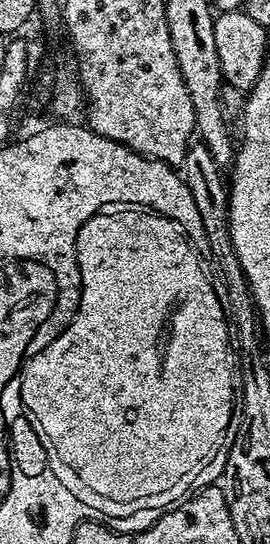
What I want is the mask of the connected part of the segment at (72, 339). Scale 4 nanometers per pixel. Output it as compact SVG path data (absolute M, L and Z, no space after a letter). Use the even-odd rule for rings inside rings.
M120 207L120 208L117 208L117 209L116 209L116 210L115 210L115 211L101 211L101 212L99 212L99 213L95 213L95 214L94 214L94 216L92 216L92 218L90 218L90 220L89 220L89 221L87 221L87 223L86 223L86 224L85 224L85 225L83 225L83 226L82 226L82 228L80 228L80 230L79 230L79 231L78 231L78 235L77 235L77 236L76 236L76 262L77 262L77 263L78 263L78 267L79 267L79 268L80 268L80 296L79 296L79 298L78 298L78 300L77 300L77 301L76 301L76 302L75 302L75 305L74 305L74 310L75 310L75 309L76 309L76 314L75 314L75 313L74 313L74 312L73 312L73 313L72 313L72 314L71 314L71 317L70 317L70 320L69 320L69 322L68 322L68 324L67 324L67 325L65 325L65 326L64 326L64 328L63 328L63 329L61 329L61 330L59 330L59 332L57 332L57 333L56 333L56 334L55 334L55 336L53 336L53 338L52 338L52 342L51 342L51 343L49 343L49 344L48 344L48 345L47 345L47 347L46 347L46 348L45 348L45 349L43 349L43 350L42 350L42 351L38 351L38 352L37 352L37 353L36 353L36 354L35 354L35 355L34 355L34 356L33 356L33 357L30 357L30 358L27 358L27 360L25 360L25 361L24 361L24 362L23 362L23 365L22 365L22 368L21 368L21 370L20 370L20 372L19 372L19 374L18 374L18 380L19 380L19 383L20 383L20 403L21 403L21 405L23 405L23 407L24 407L24 414L25 414L25 415L26 415L26 416L28 416L28 421L29 421L29 423L30 423L30 424L31 424L31 425L32 425L32 429L33 429L33 430L34 430L34 431L35 431L35 433L36 433L36 434L37 434L37 435L38 435L38 439L39 439L39 440L40 440L40 442L41 442L41 443L42 443L42 447L43 447L43 448L44 448L44 450L45 450L45 451L46 451L46 459L47 459L47 460L48 460L48 465L49 465L49 466L50 466L50 468L52 468L52 470L53 470L53 471L54 471L54 475L58 475L58 479L59 479L59 480L60 480L60 482L61 482L61 483L62 483L62 487L66 487L66 491L70 491L70 492L71 492L71 493L72 493L72 494L74 494L74 496L75 496L75 497L77 497L77 498L78 498L78 499L82 499L82 503L86 503L86 507L94 507L94 508L95 508L95 509L96 509L96 512L97 512L97 514L100 514L100 515L103 515L103 516L104 516L104 517L105 517L105 518L108 518L108 519L111 519L111 518L114 518L114 517L129 517L129 516L130 516L130 514L131 514L131 513L139 513L139 511L140 511L140 508L142 508L142 507L143 507L143 506L146 506L146 505L147 505L147 504L149 504L149 503L151 503L151 502L152 502L152 501L153 501L153 502L154 502L154 503L157 503L157 501L159 501L159 499L160 499L160 497L159 497L159 496L160 496L160 495L161 495L161 494L165 494L165 493L166 493L166 492L170 492L170 491L172 491L172 490L175 490L175 489L176 489L176 488L177 488L177 486L178 486L178 485L176 485L176 484L178 484L178 483L179 483L179 481L180 481L180 480L182 480L182 479L183 479L183 477L184 477L184 481L185 481L185 482L188 482L188 483L191 483L191 482L192 482L192 480L193 480L193 479L194 479L194 475L198 475L198 471L199 471L199 470L201 470L201 468L202 468L202 465L203 465L203 464L206 464L206 463L209 463L209 461L210 461L210 460L211 460L211 458L212 458L212 457L213 457L213 456L215 456L215 455L216 455L216 454L217 454L217 453L218 453L218 450L219 450L219 449L220 449L220 448L221 448L221 447L219 447L219 445L220 445L220 444L222 444L222 445L221 445L221 446L223 446L223 445L224 445L224 444L225 444L225 441L226 441L226 434L227 434L227 433L228 433L228 432L229 432L229 429L230 429L230 426L231 426L231 425L232 425L232 424L233 424L233 421L234 421L234 365L233 365L233 373L232 373L232 365L231 365L231 363L230 363L230 362L228 362L228 331L229 331L229 333L230 333L230 321L229 321L229 318L228 318L228 317L227 317L227 316L226 316L226 305L225 305L225 302L224 302L224 301L223 301L223 300L222 300L222 297L221 297L221 294L220 294L220 293L219 293L219 292L218 292L218 294L216 294L216 289L217 289L217 286L216 286L216 285L215 285L215 284L213 284L213 282L212 282L212 281L211 281L211 280L210 280L210 277L209 277L209 274L207 274L207 273L205 273L205 271L204 271L204 268L203 268L203 267L202 267L202 263L201 263L201 262L200 262L200 256L198 256L198 255L197 255L197 253L196 253L196 252L195 252L195 251L194 251L194 247L193 247L193 246L192 246L192 244L191 244L191 243L190 243L190 242L189 242L189 241L188 241L188 238L187 238L187 237L186 237L186 236L185 236L185 235L184 235L184 234L183 234L183 232L182 232L182 230L181 230L181 229L180 229L180 228L179 228L179 226L177 226L177 225L176 225L176 224L174 224L174 222L173 222L173 221L171 221L171 219L170 219L170 218L168 218L168 217L164 217L164 216L163 216L163 215L162 215L162 214L161 214L161 213L153 213L153 212L151 212L151 211L149 211L149 210L146 210L146 209L141 209L141 208L139 208L139 207ZM171 313L172 313L172 322L170 322L170 323L169 323L169 325L168 325L168 337L169 337L169 341L168 341L168 346L166 346L166 347L165 347L165 349L164 349L164 362L160 362L160 332L162 332L162 331L163 331L163 329L164 329L164 324L166 324L166 323L167 323L167 321L168 321L168 316L170 316L170 315L171 315ZM108 413L120 413L120 417L116 417L116 425L108 425Z

